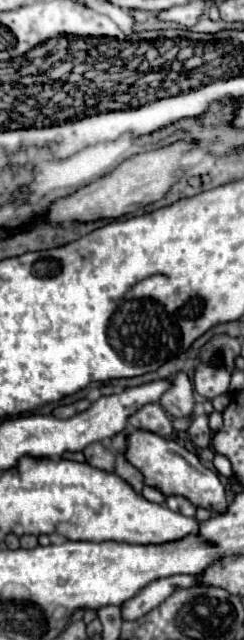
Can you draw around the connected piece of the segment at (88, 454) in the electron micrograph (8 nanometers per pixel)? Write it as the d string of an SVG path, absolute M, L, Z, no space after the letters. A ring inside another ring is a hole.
M91 443L89 447L83 449L83 455L91 467L103 469L103 471L113 471L115 465L115 453L107 443Z

